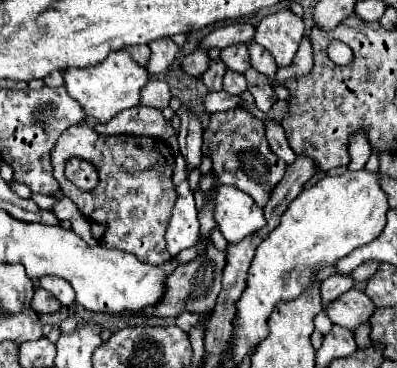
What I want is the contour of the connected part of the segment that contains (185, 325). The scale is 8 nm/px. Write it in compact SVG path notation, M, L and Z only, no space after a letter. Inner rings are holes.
M183 312L181 316L177 316L177 324L181 326L181 330L191 330L195 324L199 324L201 322L201 316L197 316L197 314L189 314L189 312Z

